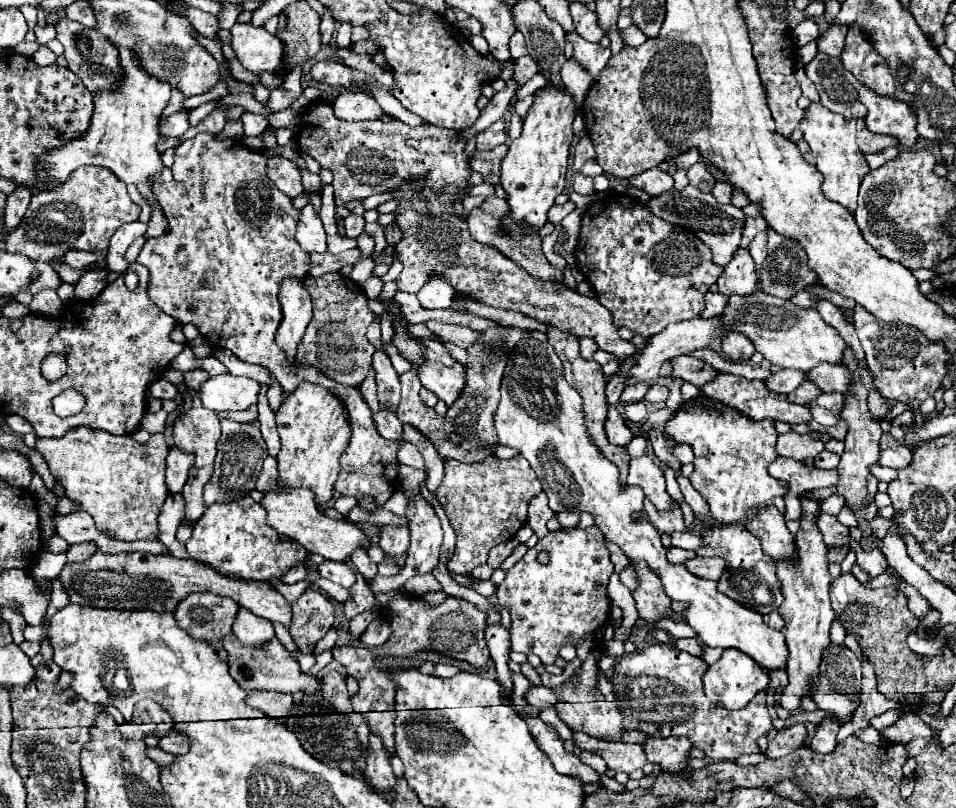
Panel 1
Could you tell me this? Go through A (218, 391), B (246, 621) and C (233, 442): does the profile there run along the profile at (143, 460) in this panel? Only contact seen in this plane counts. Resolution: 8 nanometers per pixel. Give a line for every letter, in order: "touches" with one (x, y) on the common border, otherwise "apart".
A: apart
B: apart
C: apart

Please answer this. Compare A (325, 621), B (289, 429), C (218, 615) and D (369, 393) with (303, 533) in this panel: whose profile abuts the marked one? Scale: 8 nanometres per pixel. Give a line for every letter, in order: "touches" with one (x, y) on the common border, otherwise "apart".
A: apart
B: touches (310, 489)
C: apart
D: apart

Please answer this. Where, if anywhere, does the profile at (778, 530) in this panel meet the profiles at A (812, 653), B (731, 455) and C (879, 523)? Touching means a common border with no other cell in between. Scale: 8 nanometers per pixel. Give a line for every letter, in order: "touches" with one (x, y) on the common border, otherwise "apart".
A: touches (796, 553)
B: touches (757, 510)
C: apart

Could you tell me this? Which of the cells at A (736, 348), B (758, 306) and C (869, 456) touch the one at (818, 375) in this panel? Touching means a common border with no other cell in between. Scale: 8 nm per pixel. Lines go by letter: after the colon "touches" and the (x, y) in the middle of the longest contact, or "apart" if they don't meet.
A: apart
B: touches (823, 363)
C: touches (853, 377)

